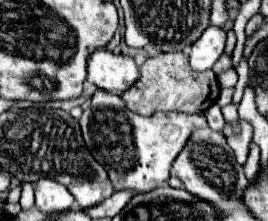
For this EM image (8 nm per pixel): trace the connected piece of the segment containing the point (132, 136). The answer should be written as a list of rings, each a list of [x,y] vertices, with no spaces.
[[[97,89],[93,93],[91,103],[83,111],[79,123],[87,149],[105,167],[113,189],[127,189],[133,193],[147,193],[161,183],[167,183],[171,165],[177,159],[177,153],[181,153],[185,141],[189,141],[193,135],[193,129],[207,127],[203,113],[155,113],[149,117],[137,115],[125,107],[119,95],[105,93],[105,89]]]

